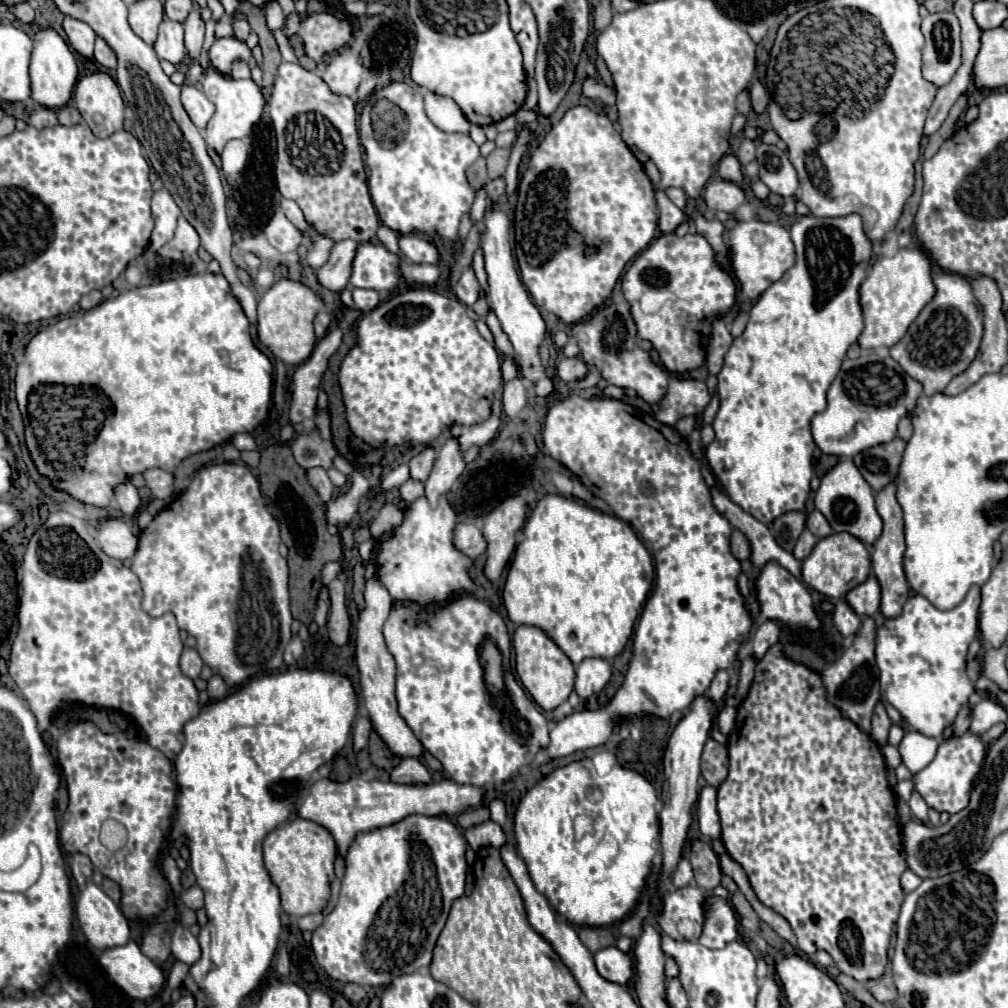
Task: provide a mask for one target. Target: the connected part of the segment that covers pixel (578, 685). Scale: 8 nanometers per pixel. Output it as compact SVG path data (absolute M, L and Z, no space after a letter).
M583 659L583 663L577 667L577 679L575 679L575 691L581 699L591 697L599 693L611 679L611 663L607 659Z

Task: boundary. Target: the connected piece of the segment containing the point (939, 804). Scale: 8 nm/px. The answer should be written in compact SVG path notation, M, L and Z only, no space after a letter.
M967 731L959 737L953 735L949 739L943 739L937 747L935 759L925 769L921 769L919 773L913 775L915 791L937 813L955 815L955 813L963 811L963 807L967 807L967 803L969 803L971 787L983 767L985 755L987 755L987 743L981 739L981 735L975 735L973 731Z

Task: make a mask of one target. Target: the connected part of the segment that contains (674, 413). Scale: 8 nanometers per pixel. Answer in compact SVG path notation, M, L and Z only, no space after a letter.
M669 379L667 393L659 401L655 419L665 425L675 425L683 417L699 417L709 403L709 389L697 379Z

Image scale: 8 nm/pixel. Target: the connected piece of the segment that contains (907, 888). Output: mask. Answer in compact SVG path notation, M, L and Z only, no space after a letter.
M905 871L903 873L903 877L901 877L901 885L903 885L903 891L905 893L911 893L911 891L915 891L915 887L919 887L919 883L921 883L923 879L919 877L919 875L915 875L913 871Z

